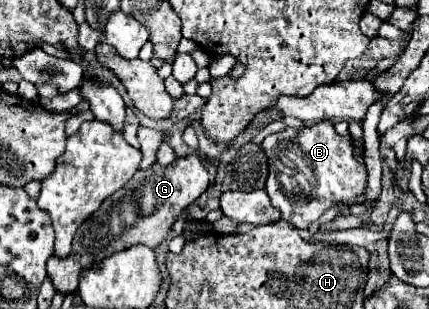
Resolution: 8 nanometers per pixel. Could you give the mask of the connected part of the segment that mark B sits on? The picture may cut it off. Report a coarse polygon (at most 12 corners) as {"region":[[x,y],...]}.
{"region":[[332,121],[286,127],[260,145],[266,193],[310,229],[350,215],[368,173]]}

